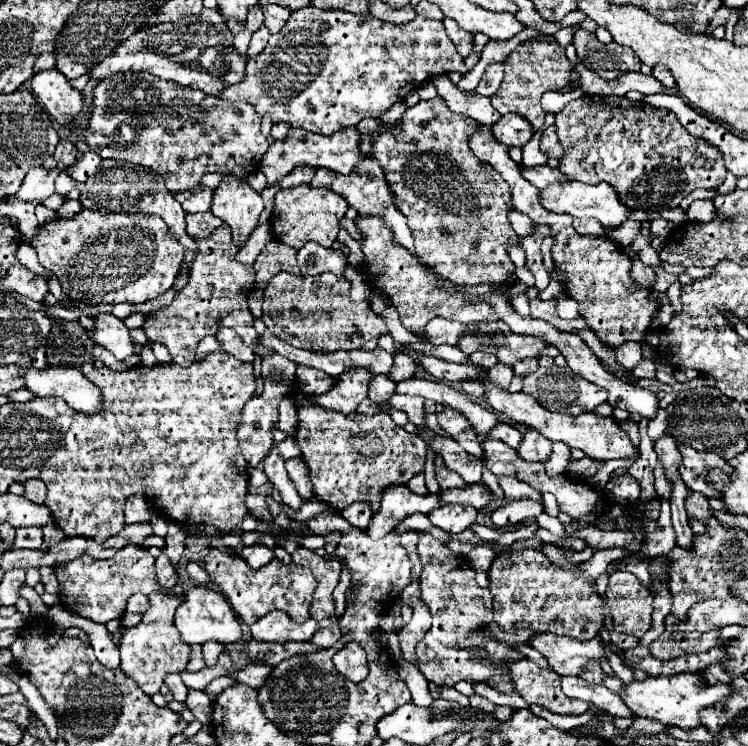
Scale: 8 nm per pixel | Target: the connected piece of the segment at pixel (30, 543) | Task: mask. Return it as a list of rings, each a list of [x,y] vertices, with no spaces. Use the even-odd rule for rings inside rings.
[[[24,527],[16,529],[16,547],[26,547],[26,549],[40,549],[42,547],[42,529],[40,527]]]

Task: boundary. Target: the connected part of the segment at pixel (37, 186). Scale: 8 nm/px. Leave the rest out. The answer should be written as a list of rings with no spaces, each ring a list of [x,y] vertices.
[[[44,166],[30,169],[26,173],[26,179],[20,187],[20,191],[14,195],[20,201],[36,201],[42,203],[50,195],[55,193],[54,182],[60,171],[55,167],[46,169]]]

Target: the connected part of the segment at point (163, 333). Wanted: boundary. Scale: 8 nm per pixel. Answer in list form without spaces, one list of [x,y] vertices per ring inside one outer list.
[[[220,225],[208,237],[194,237],[198,251],[190,265],[188,283],[174,295],[174,301],[144,319],[144,333],[150,341],[158,341],[168,347],[172,361],[178,365],[190,365],[196,355],[196,347],[202,337],[216,335],[222,327],[232,327],[248,347],[260,357],[272,355],[274,351],[260,343],[254,331],[254,317],[248,309],[248,293],[254,287],[254,267],[236,261],[238,247],[230,237],[230,229]]]

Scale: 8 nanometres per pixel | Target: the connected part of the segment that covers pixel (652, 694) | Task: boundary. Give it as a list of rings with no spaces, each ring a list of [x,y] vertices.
[[[680,673],[670,677],[646,677],[644,681],[634,681],[632,685],[626,685],[626,689],[620,693],[622,701],[638,715],[656,719],[664,725],[676,725],[682,729],[696,729],[700,727],[700,711],[716,705],[718,701],[732,695],[732,685],[716,683],[708,685],[702,681],[700,673]]]

